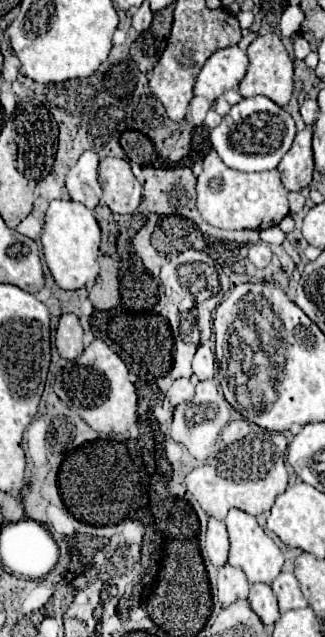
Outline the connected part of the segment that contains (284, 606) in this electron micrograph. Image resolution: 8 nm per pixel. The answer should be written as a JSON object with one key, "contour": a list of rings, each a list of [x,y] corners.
{"contour":[[[283,572],[277,576],[277,580],[273,580],[271,584],[277,600],[279,600],[279,612],[287,612],[293,608],[305,608],[307,606],[307,598],[301,594],[301,588],[297,584],[295,574],[291,572]]]}

